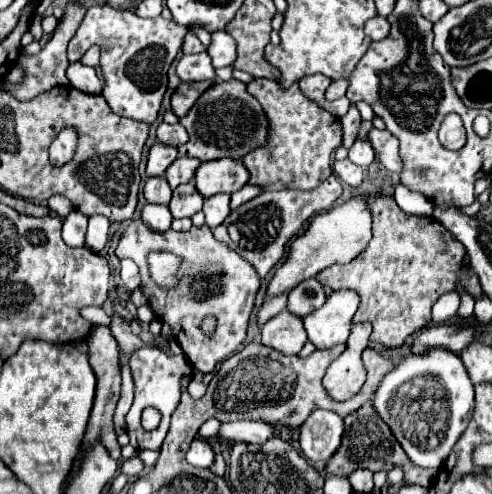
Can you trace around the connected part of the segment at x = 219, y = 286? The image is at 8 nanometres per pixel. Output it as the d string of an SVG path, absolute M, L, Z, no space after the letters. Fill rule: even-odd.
M136 218L122 234L116 256L130 258L138 264L142 276L142 292L146 294L150 308L154 310L158 320L170 326L172 336L182 346L184 354L196 370L210 374L218 362L230 358L244 342L246 324L254 306L256 292L260 288L260 278L250 262L246 262L240 254L234 254L234 250L230 250L224 242L216 242L212 230L206 224L202 228L192 226L188 232L174 232L170 228L160 234L150 230L140 218ZM150 252L172 252L182 260L176 272L176 288L166 290L152 280L146 260ZM206 316L216 318L216 328L210 334L202 330Z

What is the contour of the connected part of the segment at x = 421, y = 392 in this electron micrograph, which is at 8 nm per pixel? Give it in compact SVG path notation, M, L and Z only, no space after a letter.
M434 348L424 356L406 356L384 376L374 394L374 408L390 426L408 458L420 468L438 470L466 430L475 407L475 392L458 354Z

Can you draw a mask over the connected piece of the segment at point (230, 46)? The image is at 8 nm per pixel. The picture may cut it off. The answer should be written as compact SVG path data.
M218 30L212 34L212 42L206 52L212 58L214 68L224 68L236 60L236 42L226 30Z

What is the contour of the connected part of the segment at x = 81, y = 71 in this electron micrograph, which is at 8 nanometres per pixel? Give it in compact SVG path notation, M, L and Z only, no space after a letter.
M74 62L68 68L68 80L70 84L86 94L100 94L102 92L102 82L96 76L96 70L92 66L84 66L82 62Z

